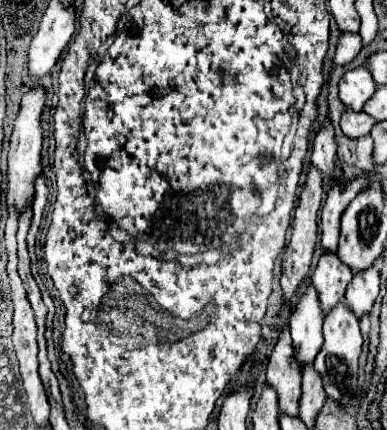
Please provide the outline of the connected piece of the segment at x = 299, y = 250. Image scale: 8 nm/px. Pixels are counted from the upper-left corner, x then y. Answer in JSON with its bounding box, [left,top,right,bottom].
[281,167,323,305]

